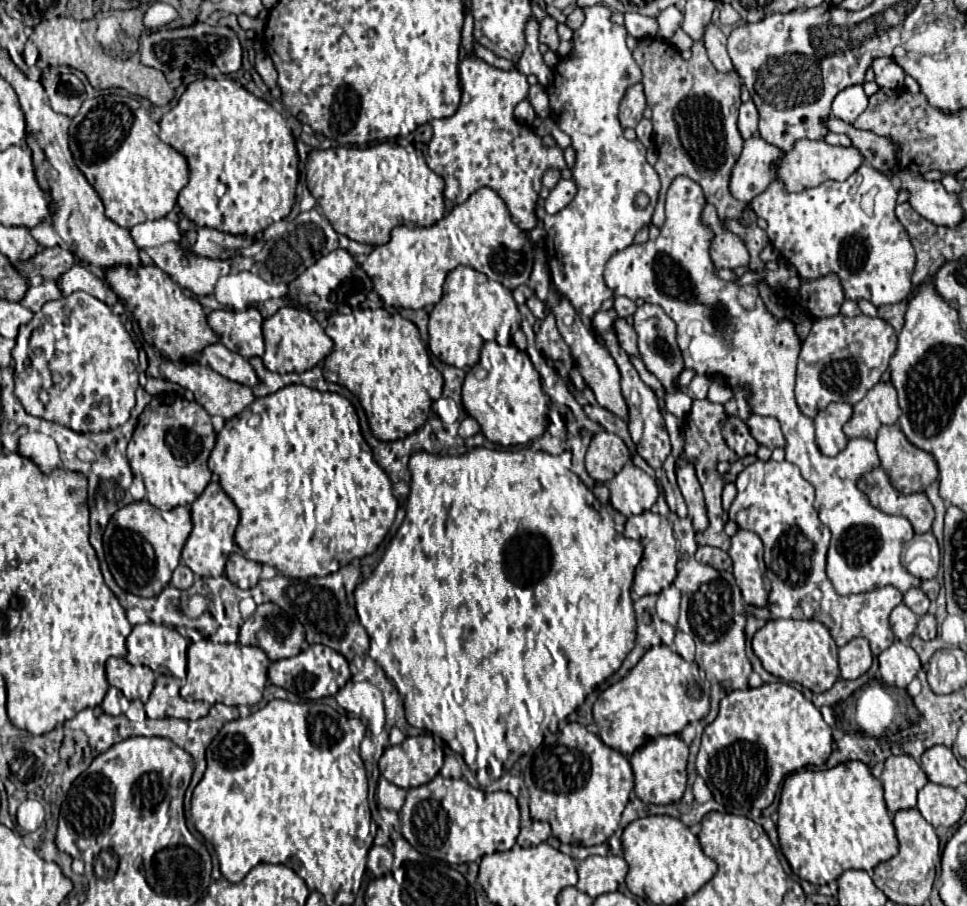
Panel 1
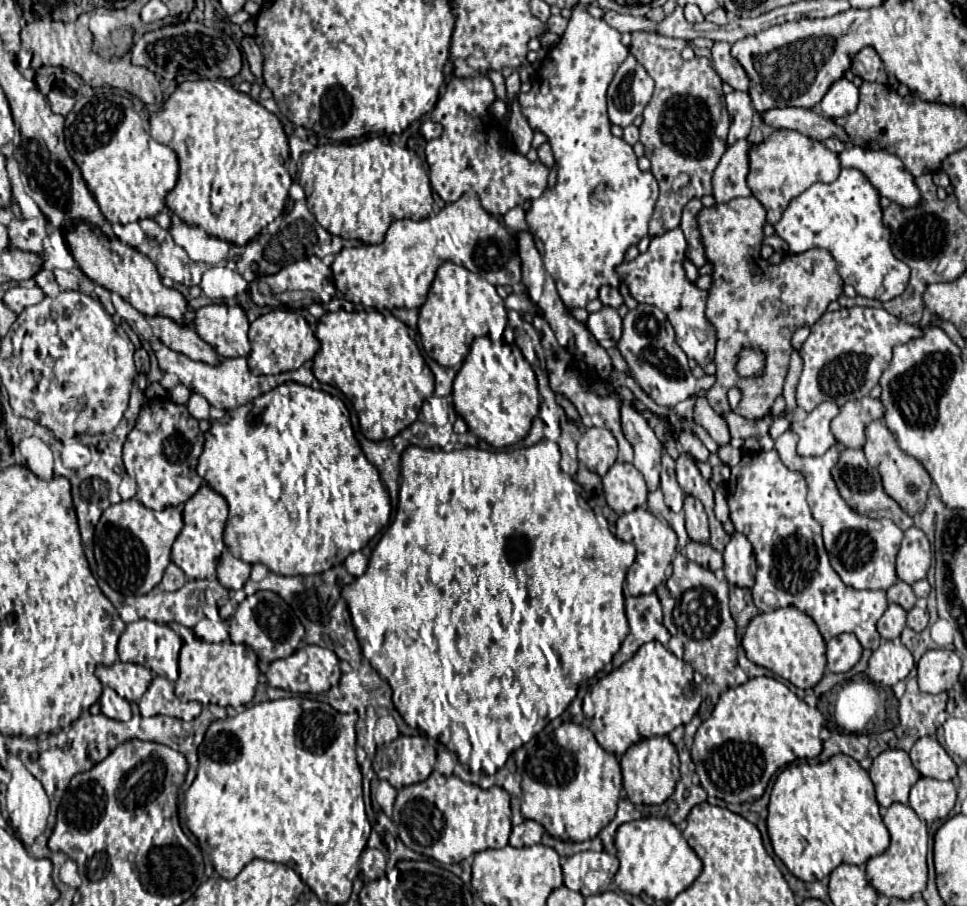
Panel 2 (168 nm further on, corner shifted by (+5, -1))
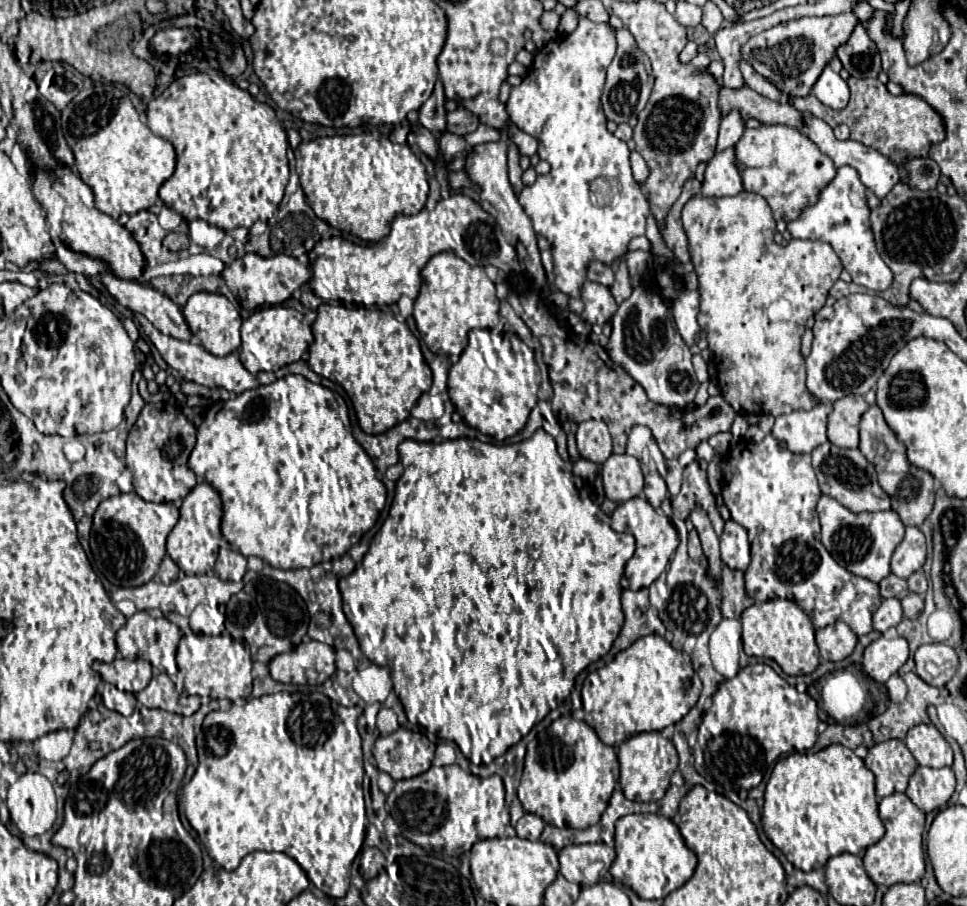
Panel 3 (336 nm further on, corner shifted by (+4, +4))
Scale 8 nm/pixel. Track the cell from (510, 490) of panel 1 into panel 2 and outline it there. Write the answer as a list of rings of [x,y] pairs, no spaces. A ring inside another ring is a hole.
[[[549,440],[511,452],[489,452],[471,446],[457,448],[453,452],[443,452],[409,446],[401,454],[401,488],[395,518],[373,548],[365,574],[355,578],[351,582],[351,588],[347,584],[341,590],[341,596],[345,598],[351,614],[357,640],[361,644],[362,654],[387,680],[393,691],[393,704],[407,722],[407,726],[423,730],[429,738],[439,740],[445,748],[447,744],[455,748],[459,761],[468,767],[473,752],[473,744],[467,734],[471,726],[469,720],[477,720],[473,724],[473,734],[481,740],[493,764],[501,768],[511,752],[535,738],[549,720],[565,712],[565,708],[577,694],[577,684],[593,678],[599,670],[603,670],[603,666],[611,662],[615,652],[621,648],[621,642],[629,634],[623,602],[623,582],[627,568],[635,560],[635,546],[619,540],[609,532],[609,524],[603,518],[603,514],[597,514],[597,510],[591,507],[593,503],[581,496],[581,486],[571,476],[565,476],[565,472],[559,468],[559,458],[559,446]],[[441,656],[449,656],[449,660],[441,664]],[[569,680],[573,684],[569,684]]]

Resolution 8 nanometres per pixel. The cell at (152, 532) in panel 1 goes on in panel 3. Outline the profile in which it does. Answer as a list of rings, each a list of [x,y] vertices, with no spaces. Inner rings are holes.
[[[132,493],[110,497],[98,505],[90,549],[98,571],[120,587],[140,587],[154,579],[166,555],[166,537],[178,523],[178,507],[174,503],[148,503]]]

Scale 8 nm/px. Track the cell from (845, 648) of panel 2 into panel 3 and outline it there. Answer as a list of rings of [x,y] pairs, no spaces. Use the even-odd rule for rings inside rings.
[[[834,623],[816,631],[816,643],[824,661],[844,661],[854,651],[856,641],[858,637],[846,627],[846,623]]]

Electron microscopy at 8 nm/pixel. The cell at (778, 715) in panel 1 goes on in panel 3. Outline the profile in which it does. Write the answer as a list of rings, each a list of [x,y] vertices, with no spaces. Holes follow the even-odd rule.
[[[748,665],[740,669],[734,679],[726,679],[720,689],[712,697],[710,709],[704,713],[702,723],[698,727],[698,741],[692,751],[696,771],[710,783],[720,785],[726,791],[740,791],[740,789],[754,789],[764,779],[766,771],[782,757],[798,751],[806,751],[814,747],[818,739],[818,705],[816,701],[806,695],[798,693],[786,679],[782,679],[772,667],[768,665]]]

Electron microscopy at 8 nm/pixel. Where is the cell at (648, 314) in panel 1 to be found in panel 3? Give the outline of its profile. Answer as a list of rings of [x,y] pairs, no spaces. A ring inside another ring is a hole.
[[[646,287],[632,289],[632,295],[618,307],[612,319],[612,335],[606,351],[614,363],[624,367],[644,387],[650,401],[678,409],[694,401],[698,381],[692,367],[692,353],[680,339],[668,305],[658,293]]]

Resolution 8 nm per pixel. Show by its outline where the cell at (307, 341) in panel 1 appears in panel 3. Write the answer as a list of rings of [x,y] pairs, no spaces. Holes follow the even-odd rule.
[[[274,305],[258,309],[252,317],[242,323],[242,347],[240,347],[240,361],[250,373],[260,371],[276,371],[284,365],[300,361],[308,347],[312,345],[312,329],[302,321],[302,313],[292,307]]]

